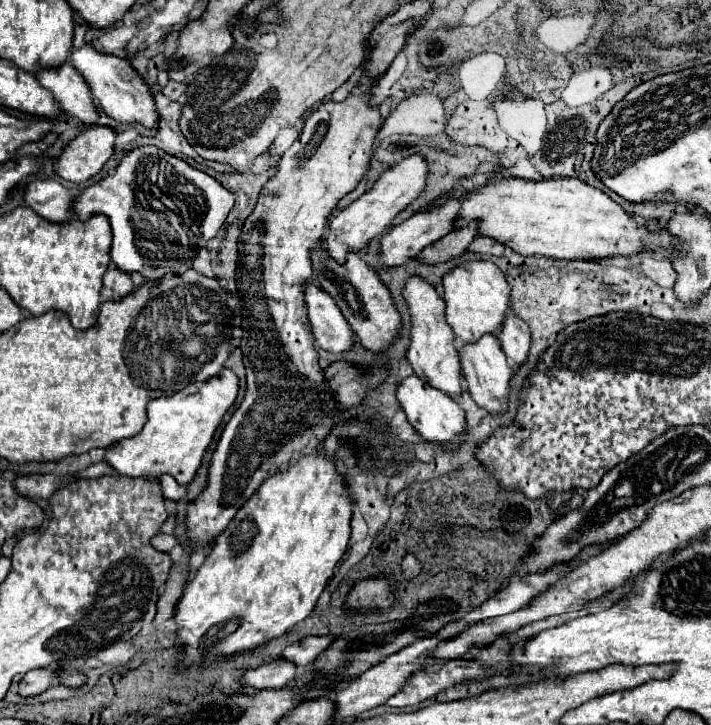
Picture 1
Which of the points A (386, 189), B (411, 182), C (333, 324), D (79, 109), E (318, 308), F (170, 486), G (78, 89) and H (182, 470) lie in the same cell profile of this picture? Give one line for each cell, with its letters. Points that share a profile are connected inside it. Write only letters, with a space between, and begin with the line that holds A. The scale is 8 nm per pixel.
A B
C E
D G
F
H

